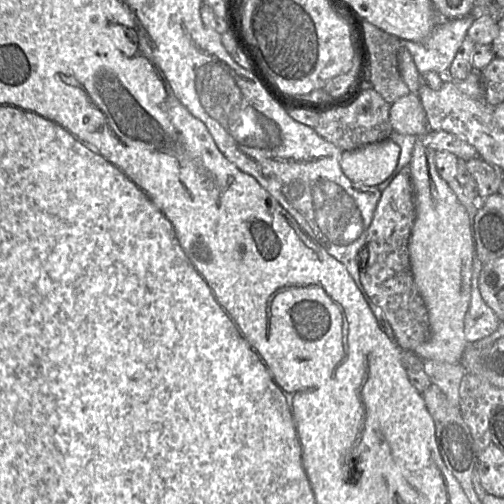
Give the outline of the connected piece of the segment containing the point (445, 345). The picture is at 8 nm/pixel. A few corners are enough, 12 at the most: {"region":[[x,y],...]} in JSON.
{"region":[[417,137],[409,164],[410,268],[431,336],[414,353],[468,346],[471,217]]}

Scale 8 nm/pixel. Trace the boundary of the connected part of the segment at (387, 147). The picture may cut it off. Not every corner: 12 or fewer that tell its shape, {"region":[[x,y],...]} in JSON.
{"region":[[389,138],[344,151],[352,182],[377,187],[394,172],[400,146]]}

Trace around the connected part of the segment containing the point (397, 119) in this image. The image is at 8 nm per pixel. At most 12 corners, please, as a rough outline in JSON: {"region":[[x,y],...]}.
{"region":[[417,93],[391,104],[393,132],[423,136],[427,116]]}

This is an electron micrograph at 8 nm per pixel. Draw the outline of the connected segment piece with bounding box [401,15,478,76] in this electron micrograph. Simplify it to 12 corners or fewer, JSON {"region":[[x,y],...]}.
{"region":[[476,16],[401,40],[421,74],[446,75]]}

